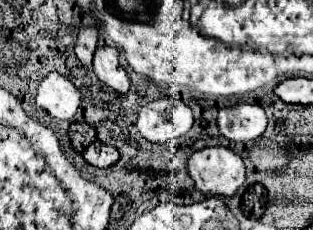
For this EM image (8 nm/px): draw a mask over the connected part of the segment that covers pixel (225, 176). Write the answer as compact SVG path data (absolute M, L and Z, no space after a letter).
M211 146L193 152L187 160L187 170L201 194L235 196L245 182L241 156L225 146Z

